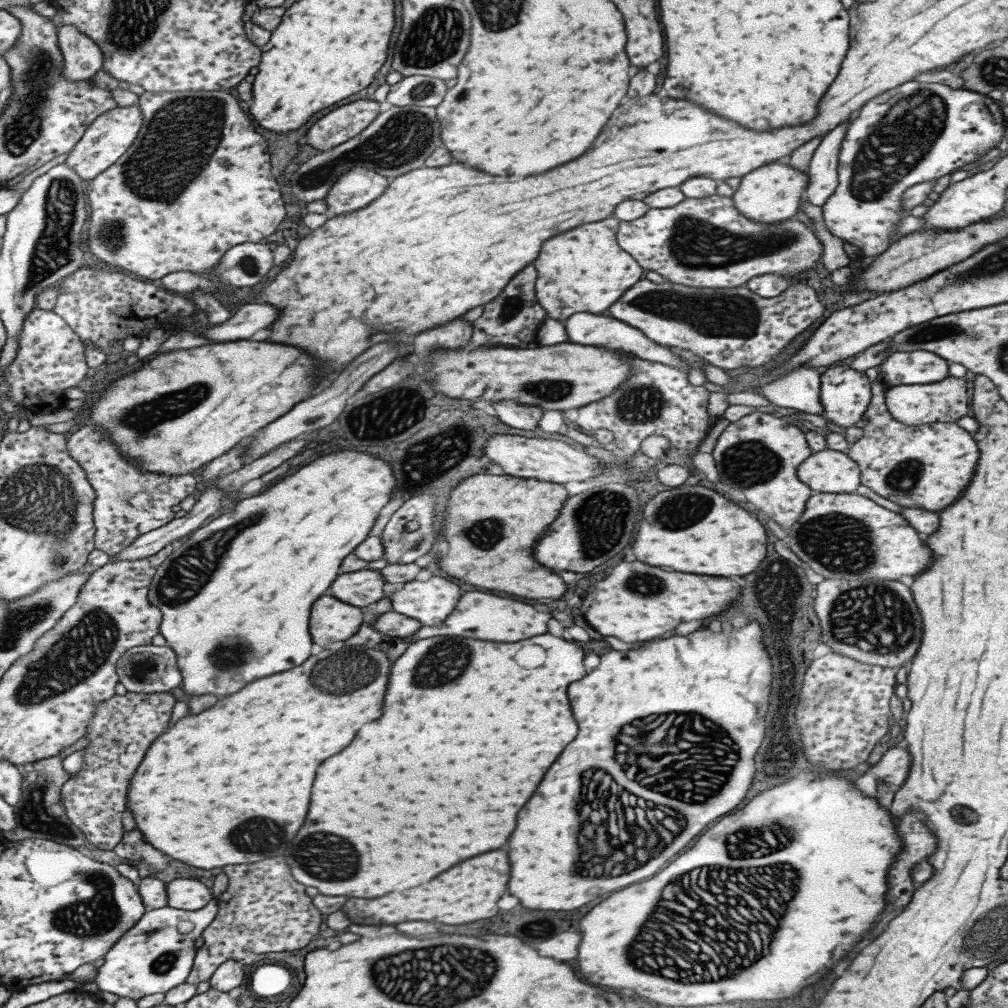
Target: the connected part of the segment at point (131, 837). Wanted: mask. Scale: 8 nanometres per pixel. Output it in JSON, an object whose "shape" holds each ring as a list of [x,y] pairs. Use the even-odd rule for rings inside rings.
{"shape":[[[135,828],[123,833],[112,850],[119,858],[126,858],[131,864],[138,862],[148,864],[150,875],[168,867],[166,864],[170,861],[164,854],[153,850],[149,844],[145,844],[142,834]]]}

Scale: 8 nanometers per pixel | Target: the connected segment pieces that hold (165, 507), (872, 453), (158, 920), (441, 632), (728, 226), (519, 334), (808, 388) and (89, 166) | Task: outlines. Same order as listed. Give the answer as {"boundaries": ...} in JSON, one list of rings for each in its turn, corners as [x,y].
{"boundaries":[[[[83,425],[69,436],[68,449],[71,455],[89,472],[93,488],[97,488],[97,548],[108,558],[123,551],[151,530],[160,528],[173,520],[171,506],[179,504],[197,486],[193,474],[158,475],[142,471],[125,460],[118,446],[95,425]]],[[[879,365],[867,368],[863,372],[869,379],[872,394],[861,418],[866,420],[866,425],[861,428],[862,437],[850,444],[846,455],[860,470],[860,484],[867,486],[877,496],[887,498],[902,508],[921,508],[938,513],[953,504],[970,483],[980,453],[975,440],[970,432],[959,428],[953,422],[933,422],[907,426],[893,420],[884,403],[887,386],[876,380],[877,372],[879,372]]],[[[211,899],[203,908],[198,908],[194,911],[186,911],[179,910],[177,908],[169,908],[167,905],[164,907],[153,909],[151,911],[145,911],[141,918],[129,929],[103,956],[103,964],[97,968],[97,975],[95,975],[95,984],[99,991],[103,992],[111,992],[111,994],[117,994],[117,996],[126,996],[127,998],[131,998],[131,1000],[139,1000],[144,994],[163,994],[171,988],[175,988],[178,984],[184,982],[189,974],[190,968],[192,967],[192,962],[194,959],[194,954],[196,953],[196,948],[193,947],[193,942],[195,942],[195,938],[199,938],[200,934],[204,930],[205,927],[209,926],[209,923],[215,918],[217,912],[217,903],[216,899]]],[[[465,592],[459,598],[455,610],[443,622],[435,626],[421,625],[419,630],[409,637],[417,640],[434,636],[465,636],[465,638],[479,638],[479,640],[493,640],[493,642],[517,642],[547,632],[545,630],[547,620],[549,620],[547,612],[537,612],[529,604],[483,594],[483,592]]],[[[716,194],[705,198],[684,197],[671,208],[650,208],[639,218],[629,222],[621,220],[616,241],[619,248],[632,256],[645,272],[653,270],[670,283],[695,288],[735,288],[762,274],[793,278],[809,272],[822,257],[822,244],[816,238],[809,219],[800,221],[799,217],[793,217],[781,223],[758,223],[739,213],[731,197]]],[[[525,266],[494,299],[483,305],[481,316],[471,324],[472,332],[468,340],[470,347],[511,346],[532,349],[539,346],[536,332],[543,323],[545,312],[543,308],[539,308],[539,303],[535,302],[535,276],[537,272],[533,270],[533,266]]],[[[797,365],[791,371],[785,371],[784,375],[757,386],[756,393],[775,406],[822,416],[819,387],[816,369]]],[[[137,104],[111,108],[111,110],[97,116],[92,124],[89,124],[87,131],[81,135],[71,151],[61,162],[69,169],[75,171],[83,182],[88,182],[99,174],[103,174],[105,168],[112,165],[133,142],[143,124],[143,117]]]]}

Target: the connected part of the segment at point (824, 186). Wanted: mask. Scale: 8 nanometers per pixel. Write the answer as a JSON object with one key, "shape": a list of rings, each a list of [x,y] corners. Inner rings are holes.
{"shape":[[[855,114],[851,115],[845,123],[837,125],[829,134],[824,134],[821,142],[813,151],[806,173],[808,177],[804,195],[808,202],[815,206],[821,207],[827,198],[833,195],[837,187],[836,170],[839,145],[845,134],[845,128],[849,126],[854,116]]]}

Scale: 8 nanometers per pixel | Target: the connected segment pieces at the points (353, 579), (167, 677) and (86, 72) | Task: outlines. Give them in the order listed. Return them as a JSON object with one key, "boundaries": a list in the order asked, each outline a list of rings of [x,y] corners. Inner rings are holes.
{"boundaries":[[[[361,569],[337,576],[329,586],[329,592],[337,600],[361,610],[384,597],[383,584],[385,581],[379,571]]],[[[151,643],[143,646],[128,648],[118,658],[115,664],[115,672],[118,682],[121,682],[127,692],[138,692],[153,694],[158,692],[168,692],[182,682],[182,676],[177,668],[176,654],[173,649],[164,644],[156,646]]],[[[72,24],[59,25],[58,45],[64,56],[65,81],[92,80],[103,64],[101,48]]]]}

